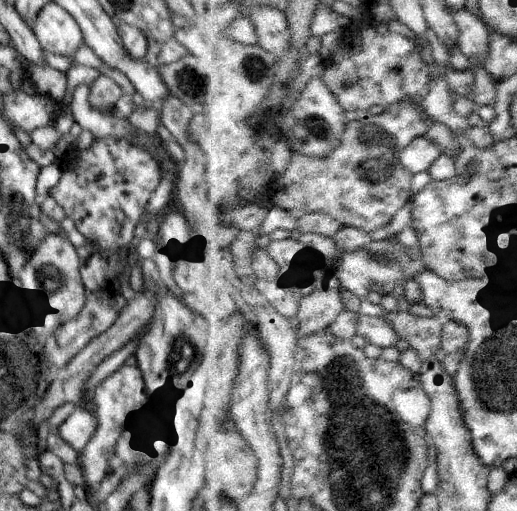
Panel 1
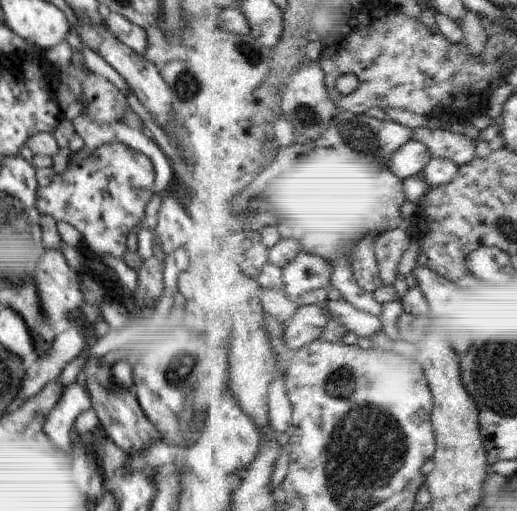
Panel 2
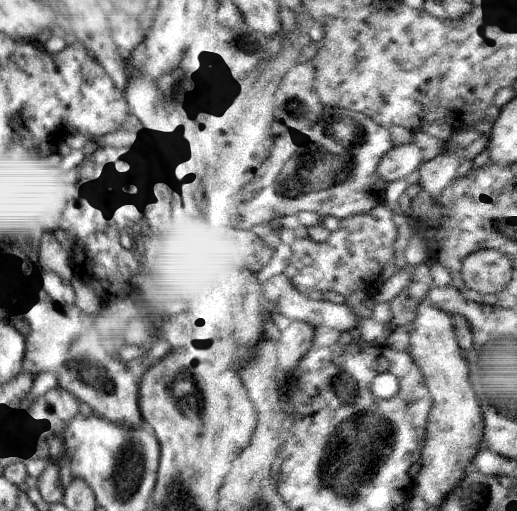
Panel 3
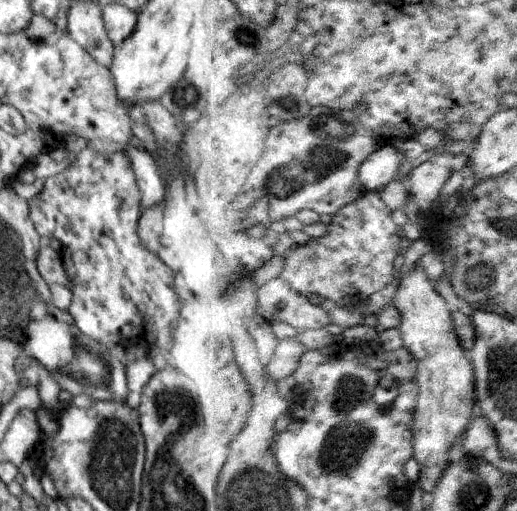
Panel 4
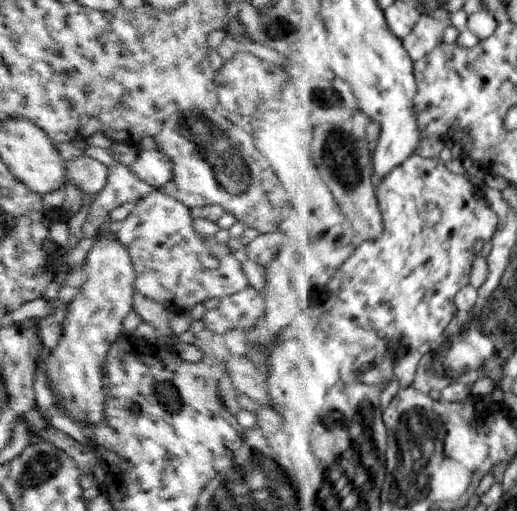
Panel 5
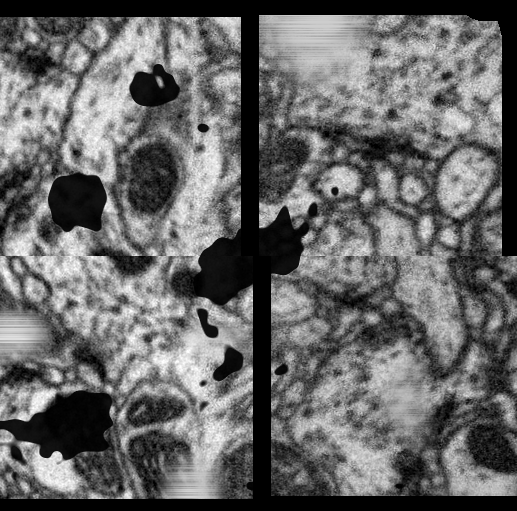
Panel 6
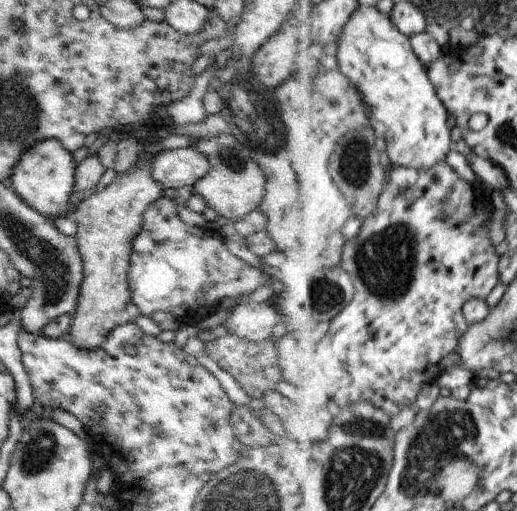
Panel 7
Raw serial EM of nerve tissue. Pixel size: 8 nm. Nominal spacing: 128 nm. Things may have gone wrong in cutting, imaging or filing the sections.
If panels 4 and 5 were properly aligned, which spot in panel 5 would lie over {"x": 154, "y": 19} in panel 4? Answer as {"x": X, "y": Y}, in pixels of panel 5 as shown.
{"x": 362, "y": 19}

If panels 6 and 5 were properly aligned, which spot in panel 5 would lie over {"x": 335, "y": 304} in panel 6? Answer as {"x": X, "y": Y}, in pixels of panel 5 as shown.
{"x": 193, "y": 320}

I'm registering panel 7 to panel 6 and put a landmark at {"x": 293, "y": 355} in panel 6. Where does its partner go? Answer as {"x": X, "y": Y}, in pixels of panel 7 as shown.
{"x": 235, "y": 371}

